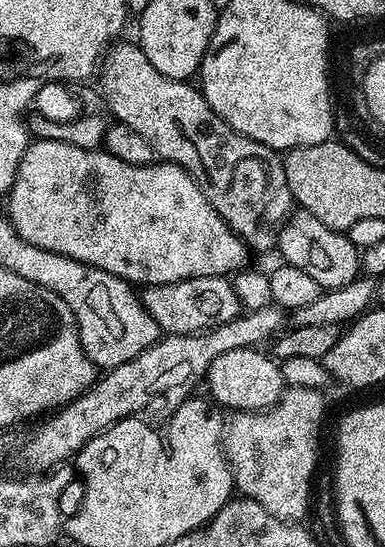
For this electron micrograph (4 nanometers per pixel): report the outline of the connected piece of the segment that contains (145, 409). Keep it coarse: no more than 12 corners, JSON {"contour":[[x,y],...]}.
{"contour":[[272,306],[202,334],[164,335],[44,419],[32,473],[118,420],[176,412],[213,358],[284,327]]}

